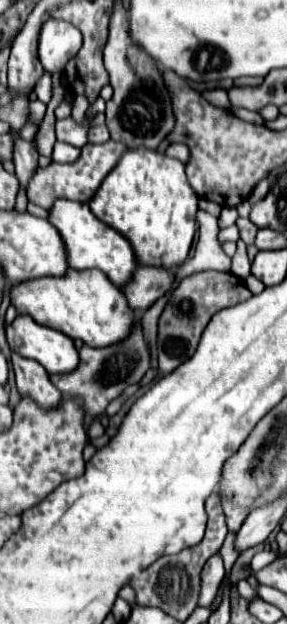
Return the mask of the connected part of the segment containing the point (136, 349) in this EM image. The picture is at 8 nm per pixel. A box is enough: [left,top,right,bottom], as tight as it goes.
[50,313,152,417]

